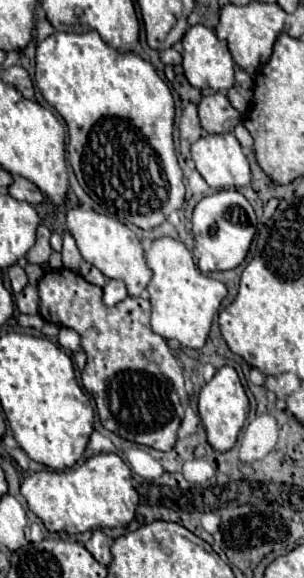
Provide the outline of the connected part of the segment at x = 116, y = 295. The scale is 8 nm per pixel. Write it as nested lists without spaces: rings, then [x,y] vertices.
[[[110,279],[104,287],[104,303],[106,305],[116,305],[120,301],[124,301],[128,297],[128,291],[126,291],[126,285],[124,281],[116,281],[116,279]]]

